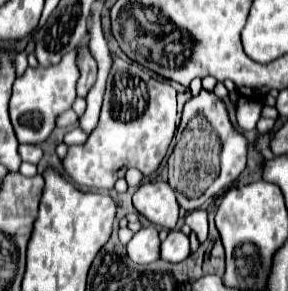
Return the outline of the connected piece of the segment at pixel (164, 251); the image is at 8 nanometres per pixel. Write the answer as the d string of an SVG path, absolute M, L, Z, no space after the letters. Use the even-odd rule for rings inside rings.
M170 230L166 240L160 244L160 260L166 262L182 262L188 258L188 236L180 230Z

